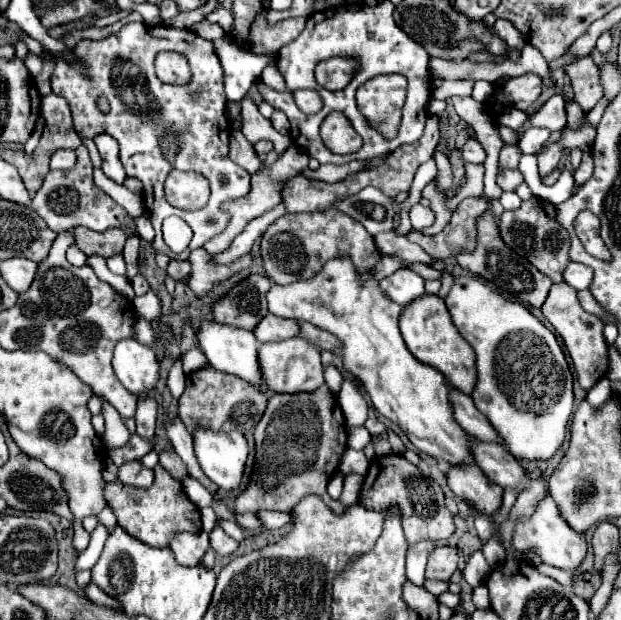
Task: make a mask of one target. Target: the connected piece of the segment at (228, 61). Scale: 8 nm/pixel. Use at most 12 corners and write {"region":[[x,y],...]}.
{"region":[[226,36],[214,42],[224,92],[238,102],[276,62],[252,54]]}

